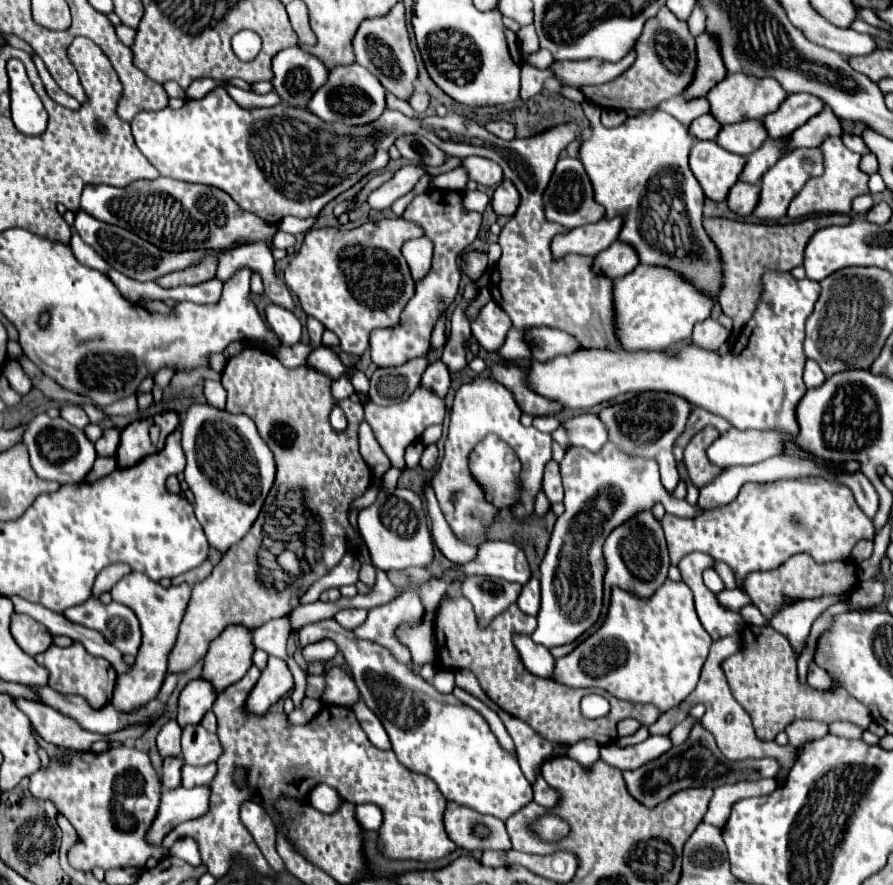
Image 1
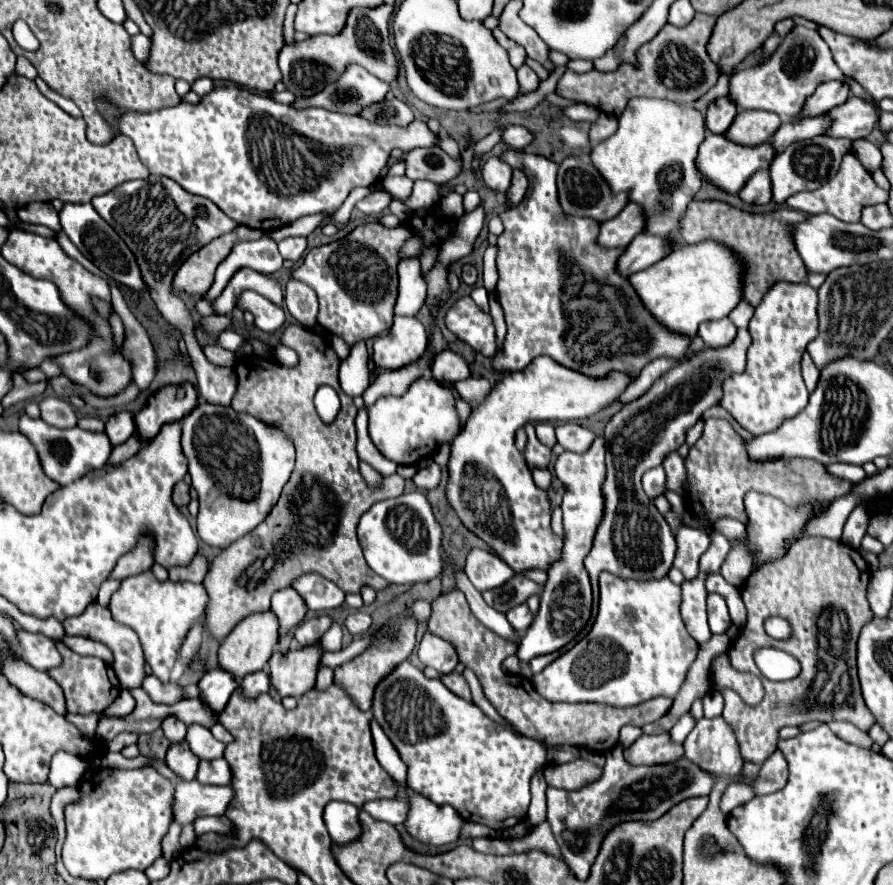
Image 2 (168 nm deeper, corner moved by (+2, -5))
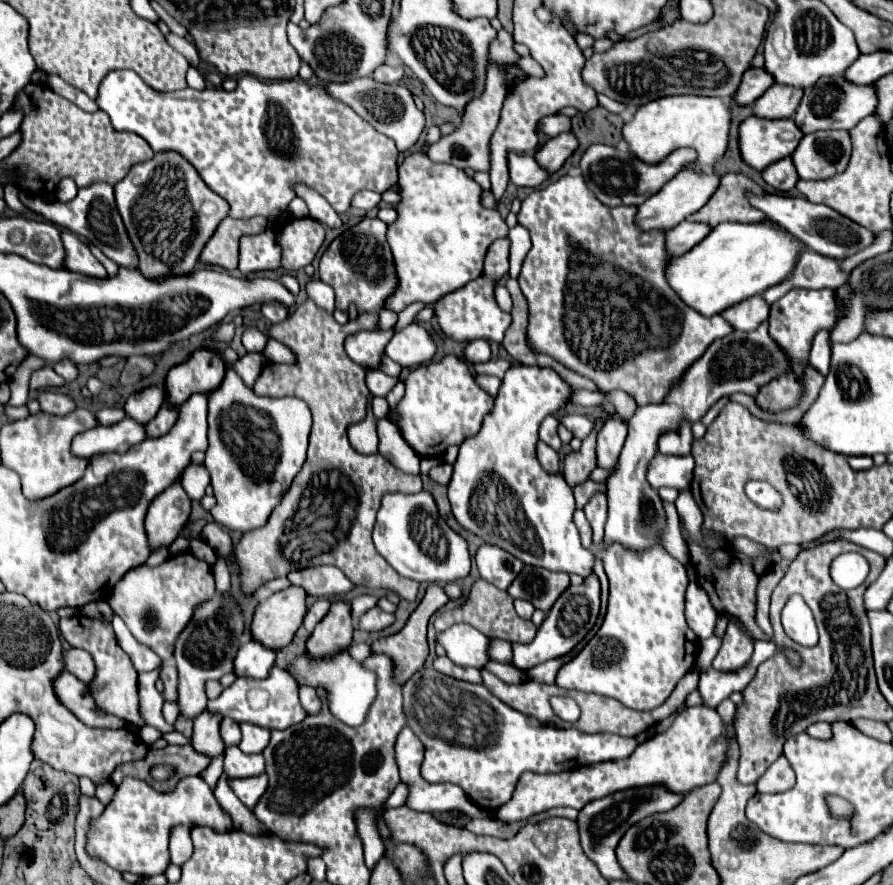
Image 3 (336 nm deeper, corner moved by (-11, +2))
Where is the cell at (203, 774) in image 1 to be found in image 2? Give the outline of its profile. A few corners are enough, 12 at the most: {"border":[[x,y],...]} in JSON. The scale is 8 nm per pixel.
{"border":[[226,759],[202,761],[196,779],[204,785],[228,785]]}

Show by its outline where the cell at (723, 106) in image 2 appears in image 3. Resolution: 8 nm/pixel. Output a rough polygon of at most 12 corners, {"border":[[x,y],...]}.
{"border":[[749,68],[733,96],[751,106],[773,78],[761,68]]}

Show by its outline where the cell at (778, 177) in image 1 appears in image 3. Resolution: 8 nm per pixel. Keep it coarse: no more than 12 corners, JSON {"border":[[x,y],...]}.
{"border":[[847,130],[801,138],[791,156],[801,180],[845,172],[851,160]]}

